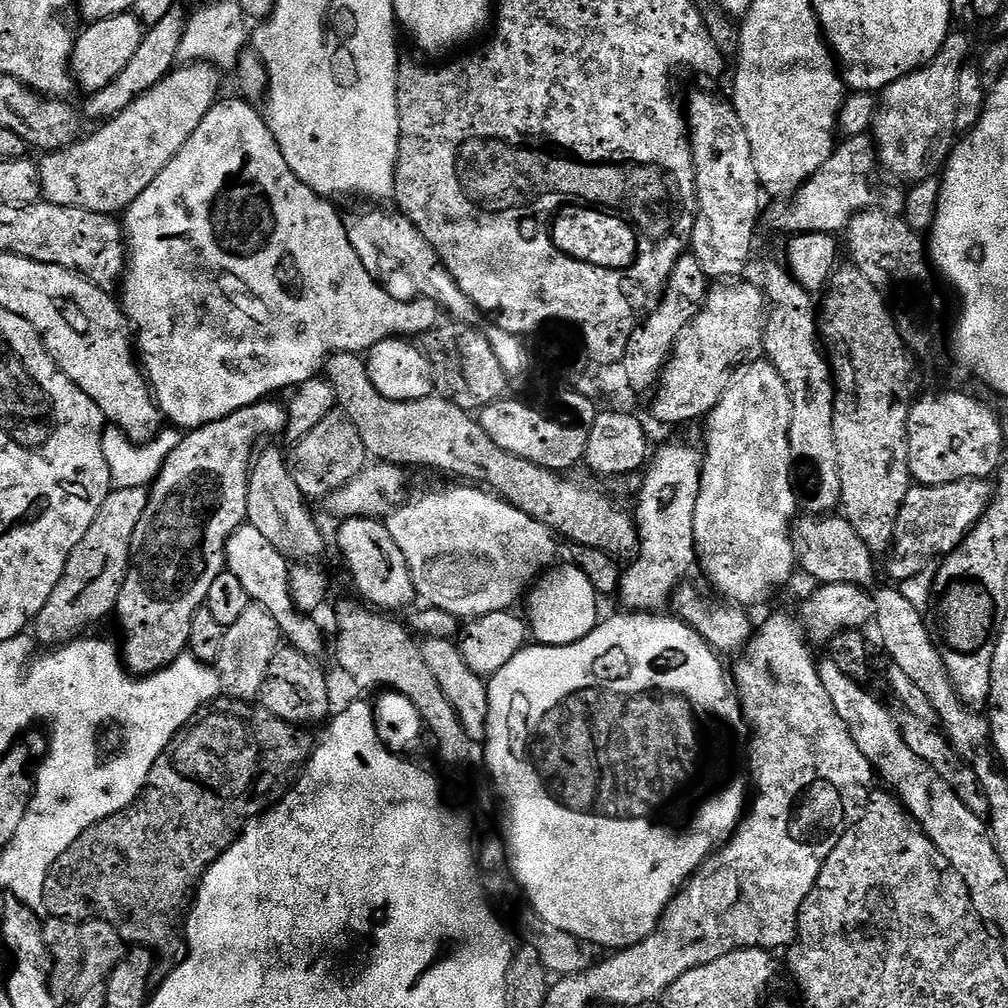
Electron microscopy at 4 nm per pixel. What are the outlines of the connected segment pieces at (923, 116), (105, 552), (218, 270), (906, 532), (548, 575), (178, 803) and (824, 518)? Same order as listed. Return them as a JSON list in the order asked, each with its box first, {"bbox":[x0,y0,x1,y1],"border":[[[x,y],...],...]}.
[{"bbox":[870,31,972,182],"border":[[[953,31],[942,42],[938,54],[918,70],[898,78],[879,93],[876,116],[870,135],[876,145],[876,159],[883,171],[900,180],[917,182],[939,177],[958,140],[958,78],[969,63],[972,40],[964,32]]]},{"bbox":[34,487,148,646],"border":[[[113,487],[108,493],[106,502],[102,502],[102,510],[98,510],[94,522],[90,522],[90,530],[86,530],[86,538],[74,546],[66,562],[66,570],[62,578],[58,578],[58,586],[54,586],[54,594],[50,594],[50,602],[42,606],[35,618],[34,636],[39,643],[41,640],[48,644],[44,646],[63,646],[77,639],[83,628],[115,613],[118,594],[124,585],[128,566],[132,563],[134,526],[138,526],[146,510],[148,493],[147,487]]]},{"bbox":[122,99,442,430],"border":[[[221,99],[206,114],[206,118],[202,118],[202,122],[198,126],[198,130],[194,130],[194,134],[190,134],[190,138],[186,142],[184,149],[178,153],[166,166],[166,170],[162,170],[162,174],[158,174],[158,178],[154,178],[154,182],[150,182],[150,186],[146,186],[146,190],[142,190],[142,194],[138,194],[138,198],[123,213],[122,227],[126,237],[126,247],[128,249],[128,263],[126,271],[122,277],[122,285],[124,284],[124,300],[122,299],[122,307],[128,323],[134,329],[134,348],[138,353],[139,363],[142,365],[142,371],[152,389],[152,395],[156,397],[156,404],[160,407],[160,415],[173,429],[191,430],[193,428],[201,428],[210,422],[218,422],[222,418],[226,418],[230,414],[234,414],[238,410],[242,410],[251,404],[257,404],[260,400],[269,399],[273,394],[280,394],[283,388],[287,390],[295,389],[302,382],[312,380],[325,367],[329,356],[335,356],[337,352],[355,352],[357,354],[367,353],[368,349],[374,347],[378,342],[389,338],[416,338],[419,332],[428,334],[437,327],[436,319],[442,316],[442,309],[434,301],[417,299],[410,301],[399,301],[398,298],[391,297],[382,286],[382,284],[367,272],[366,266],[363,265],[362,258],[355,252],[354,247],[350,244],[350,238],[347,237],[347,228],[344,225],[345,217],[336,213],[336,208],[331,199],[319,196],[314,190],[310,190],[310,186],[306,186],[299,178],[290,170],[290,166],[286,166],[286,158],[282,158],[282,150],[278,150],[278,142],[274,142],[274,134],[270,134],[268,129],[268,121],[264,119],[259,107],[253,106],[247,99],[240,100],[224,100]]]},{"bbox":[888,480,994,582],"border":[[[963,480],[957,484],[930,484],[927,486],[913,486],[902,502],[902,510],[898,514],[896,523],[896,539],[890,549],[892,561],[888,564],[888,572],[893,581],[903,582],[918,575],[929,567],[928,563],[939,561],[951,552],[968,536],[968,531],[976,525],[988,509],[992,500],[994,488],[988,480]]]},{"bbox":[526,562,598,648],"border":[[[567,562],[553,566],[543,573],[527,593],[528,612],[526,623],[530,636],[537,645],[549,648],[566,647],[579,640],[588,640],[595,633],[598,623],[596,600],[598,593],[590,586],[590,578]]]},{"bbox":[42,695,315,946],"border":[[[226,695],[219,697],[222,702],[220,708],[224,708],[222,712],[218,712],[216,716],[204,720],[202,724],[198,724],[192,732],[183,728],[181,732],[175,736],[170,742],[170,746],[158,758],[158,762],[154,762],[154,766],[148,775],[148,782],[144,785],[144,790],[141,792],[138,799],[133,804],[129,804],[118,814],[114,814],[110,818],[106,818],[102,822],[98,822],[94,826],[90,826],[90,830],[86,830],[78,838],[78,842],[74,842],[74,846],[70,846],[66,850],[66,854],[62,854],[62,858],[58,858],[58,862],[54,862],[54,866],[50,866],[50,870],[46,874],[46,882],[44,883],[44,902],[42,905],[43,911],[48,916],[57,916],[63,920],[75,920],[83,922],[86,920],[99,920],[101,918],[115,917],[115,912],[141,912],[142,915],[152,915],[148,921],[145,922],[144,936],[149,945],[156,946],[163,936],[177,935],[178,928],[172,925],[172,920],[168,916],[163,916],[160,912],[180,912],[183,913],[189,907],[190,901],[193,899],[194,893],[200,886],[200,879],[206,874],[206,870],[212,865],[215,860],[233,844],[240,833],[243,832],[245,824],[249,820],[255,820],[257,816],[268,811],[272,805],[277,804],[281,797],[292,788],[300,778],[296,772],[300,762],[308,763],[309,757],[312,755],[312,750],[315,745],[315,738],[313,739],[300,726],[294,726],[288,730],[288,724],[284,720],[280,720],[274,714],[270,714],[270,710],[265,708],[258,709],[254,712],[254,702],[252,702],[252,710],[250,710],[250,702],[247,706],[238,706],[238,700],[226,702]]]},{"bbox":[794,514,876,586],"border":[[[824,514],[819,518],[808,518],[794,528],[798,537],[799,563],[802,572],[816,579],[817,585],[822,584],[855,584],[868,586],[876,576],[876,568],[872,565],[874,553],[858,538],[858,534],[850,526],[850,522],[840,514]]]}]

